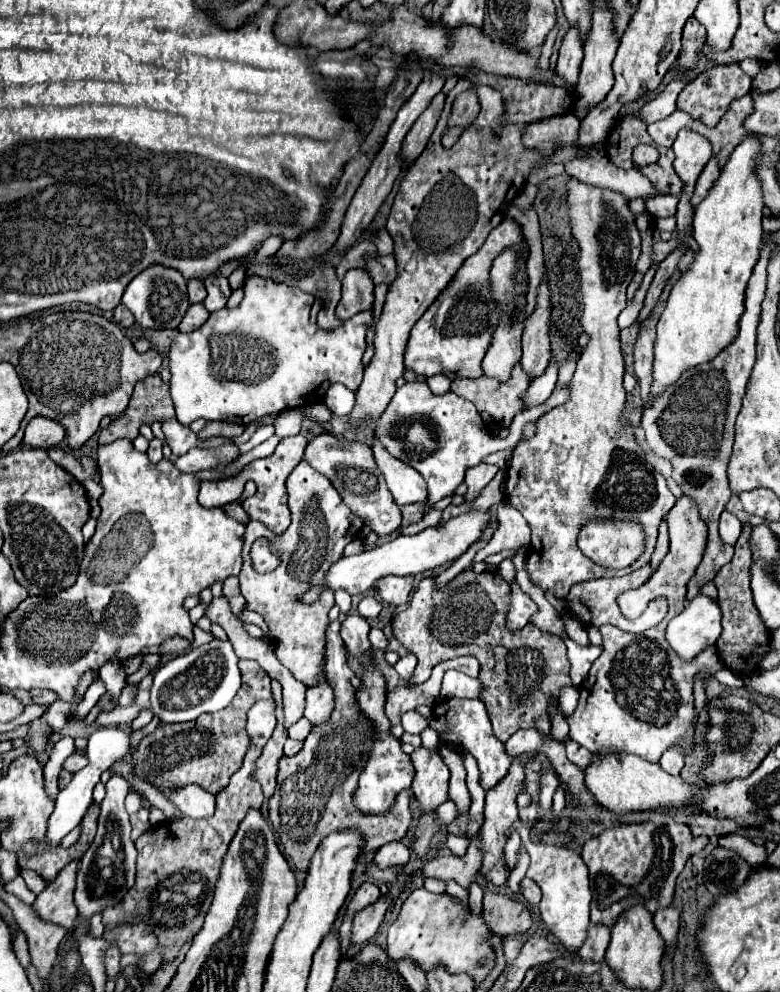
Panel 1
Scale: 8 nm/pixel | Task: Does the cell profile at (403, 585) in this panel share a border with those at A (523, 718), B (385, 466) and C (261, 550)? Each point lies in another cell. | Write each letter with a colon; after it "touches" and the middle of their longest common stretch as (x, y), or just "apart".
A: touches (409, 596)
B: apart
C: apart

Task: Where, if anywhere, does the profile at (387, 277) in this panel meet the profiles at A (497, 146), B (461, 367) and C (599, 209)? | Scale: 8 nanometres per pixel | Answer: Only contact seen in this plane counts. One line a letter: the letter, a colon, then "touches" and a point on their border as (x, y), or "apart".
A: touches (396, 269)
B: apart
C: apart

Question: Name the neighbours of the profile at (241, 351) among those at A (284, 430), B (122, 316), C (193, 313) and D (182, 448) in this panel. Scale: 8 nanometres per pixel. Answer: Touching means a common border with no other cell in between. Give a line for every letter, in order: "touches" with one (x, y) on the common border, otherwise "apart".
A: touches (289, 409)
B: apart
C: touches (196, 328)
D: touches (181, 422)

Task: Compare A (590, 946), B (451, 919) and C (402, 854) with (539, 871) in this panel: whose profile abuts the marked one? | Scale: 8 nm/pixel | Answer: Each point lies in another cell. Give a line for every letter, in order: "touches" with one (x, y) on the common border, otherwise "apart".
A: touches (585, 940)
B: apart
C: apart

